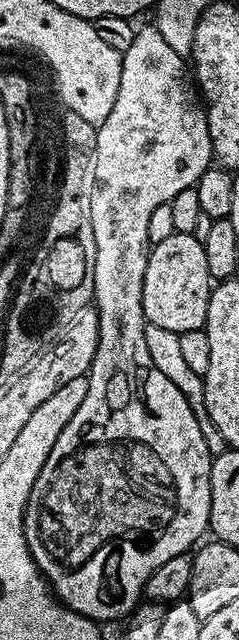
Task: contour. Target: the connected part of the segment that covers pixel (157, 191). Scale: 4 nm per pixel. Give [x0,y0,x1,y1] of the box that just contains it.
[24,25,214,624]

